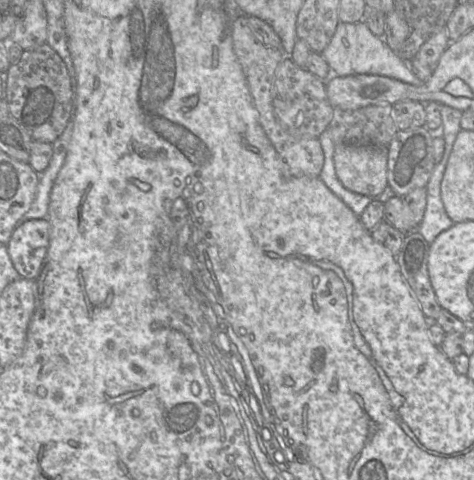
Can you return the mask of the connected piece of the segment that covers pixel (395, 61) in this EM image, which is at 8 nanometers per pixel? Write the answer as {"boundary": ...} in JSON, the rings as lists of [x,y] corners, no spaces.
{"boundary":[[[339,21],[331,41],[320,54],[337,76],[369,74],[386,76],[415,86],[423,84],[412,72],[411,62],[410,64],[404,62],[390,49],[384,39],[375,36],[363,21],[356,23]]]}

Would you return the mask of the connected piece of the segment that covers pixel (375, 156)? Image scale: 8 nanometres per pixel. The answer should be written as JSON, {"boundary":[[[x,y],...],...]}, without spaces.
{"boundary":[[[335,145],[334,166],[349,191],[375,198],[388,186],[388,147],[378,145]]]}

